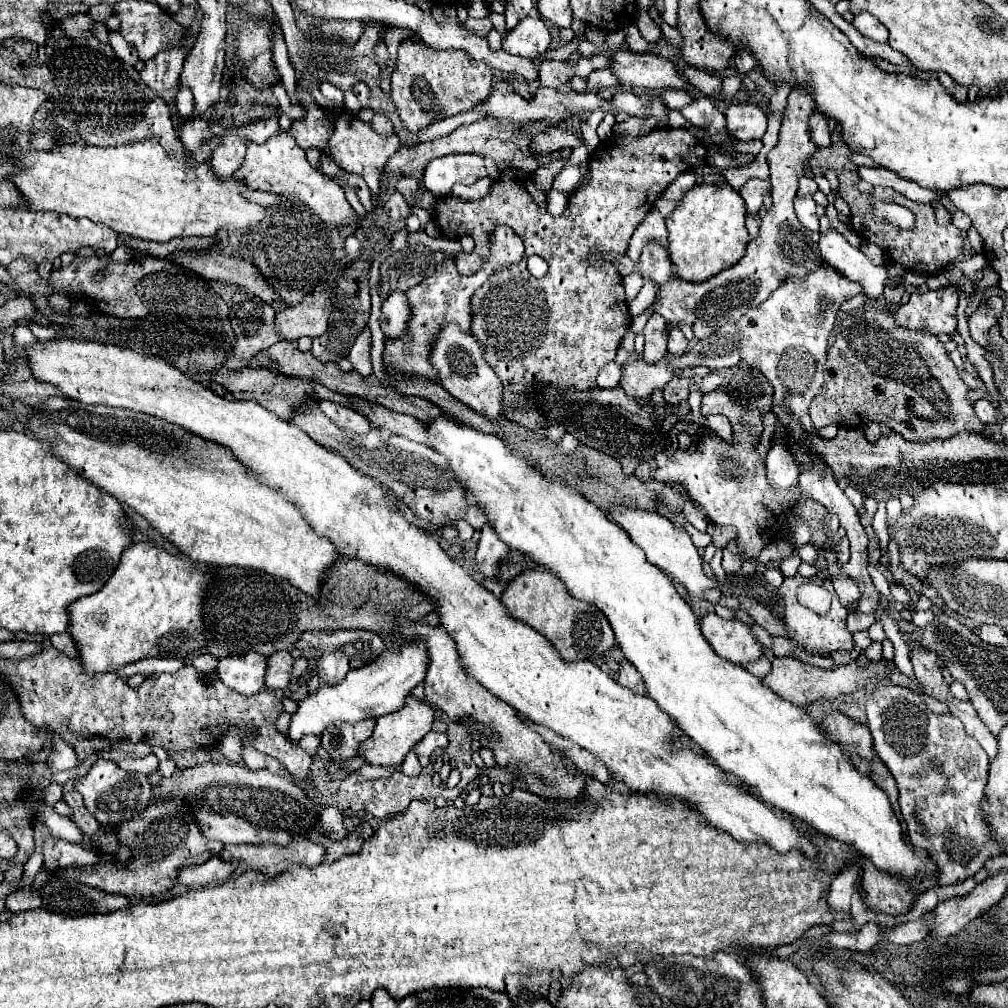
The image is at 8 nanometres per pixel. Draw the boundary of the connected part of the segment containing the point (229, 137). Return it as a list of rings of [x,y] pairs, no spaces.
[[[224,134],[220,140],[222,144],[216,148],[216,154],[212,154],[210,164],[220,178],[230,178],[244,160],[248,140],[240,134]]]

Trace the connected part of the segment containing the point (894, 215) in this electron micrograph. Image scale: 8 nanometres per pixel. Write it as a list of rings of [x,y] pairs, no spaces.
[[[872,202],[872,204],[874,204],[874,214],[878,218],[884,218],[886,222],[896,224],[902,230],[908,230],[914,224],[914,214],[904,206],[898,206],[892,202]]]

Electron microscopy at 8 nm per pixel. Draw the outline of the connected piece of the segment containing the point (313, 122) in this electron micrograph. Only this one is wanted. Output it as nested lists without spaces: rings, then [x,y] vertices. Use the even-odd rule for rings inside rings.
[[[300,92],[300,104],[306,110],[306,116],[302,120],[296,120],[290,128],[290,134],[296,138],[302,150],[318,148],[320,152],[326,152],[342,170],[352,174],[362,174],[366,178],[366,184],[370,186],[372,194],[380,192],[380,174],[388,162],[388,158],[396,152],[400,140],[398,136],[380,136],[372,130],[370,124],[362,122],[356,114],[350,110],[324,110],[314,102],[314,98],[308,92]]]

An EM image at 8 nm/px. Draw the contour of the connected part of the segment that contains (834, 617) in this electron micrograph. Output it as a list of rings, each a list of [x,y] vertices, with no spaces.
[[[794,576],[794,578],[784,578],[782,586],[780,586],[780,594],[784,594],[784,624],[788,626],[790,630],[790,638],[804,646],[808,652],[814,652],[814,654],[822,654],[822,652],[836,652],[836,650],[850,650],[854,646],[854,640],[852,640],[852,634],[848,632],[846,627],[847,616],[849,612],[844,610],[844,606],[838,602],[838,596],[834,594],[832,598],[832,608],[826,616],[818,616],[816,612],[804,608],[800,602],[796,599],[796,590],[800,584],[806,584],[806,582],[818,582],[820,584],[820,578],[802,578],[802,576]]]

